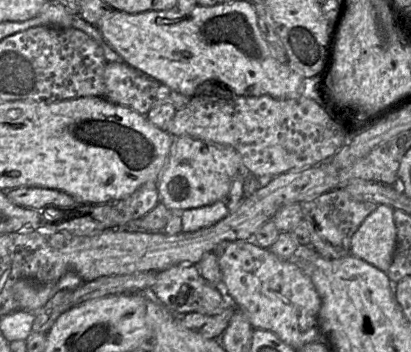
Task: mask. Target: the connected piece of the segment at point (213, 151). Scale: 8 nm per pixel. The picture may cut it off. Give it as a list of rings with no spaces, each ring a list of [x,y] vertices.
[[[189,136],[174,137],[167,164],[157,181],[159,203],[173,212],[211,205],[224,200],[233,180],[243,173],[241,156],[232,147]]]

